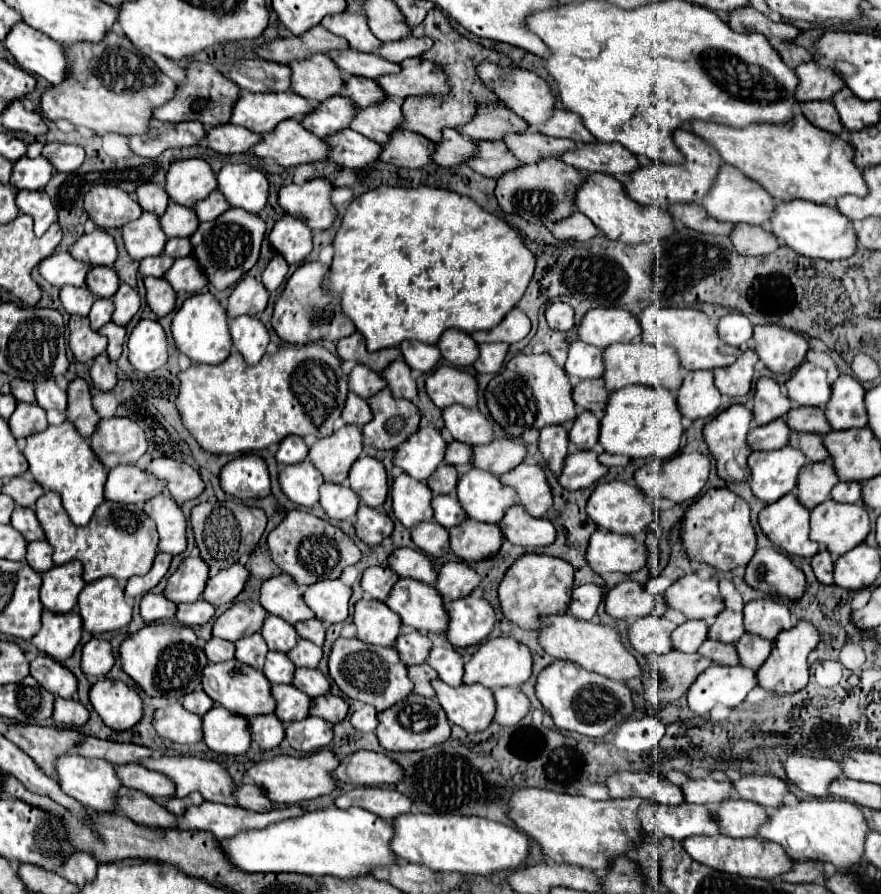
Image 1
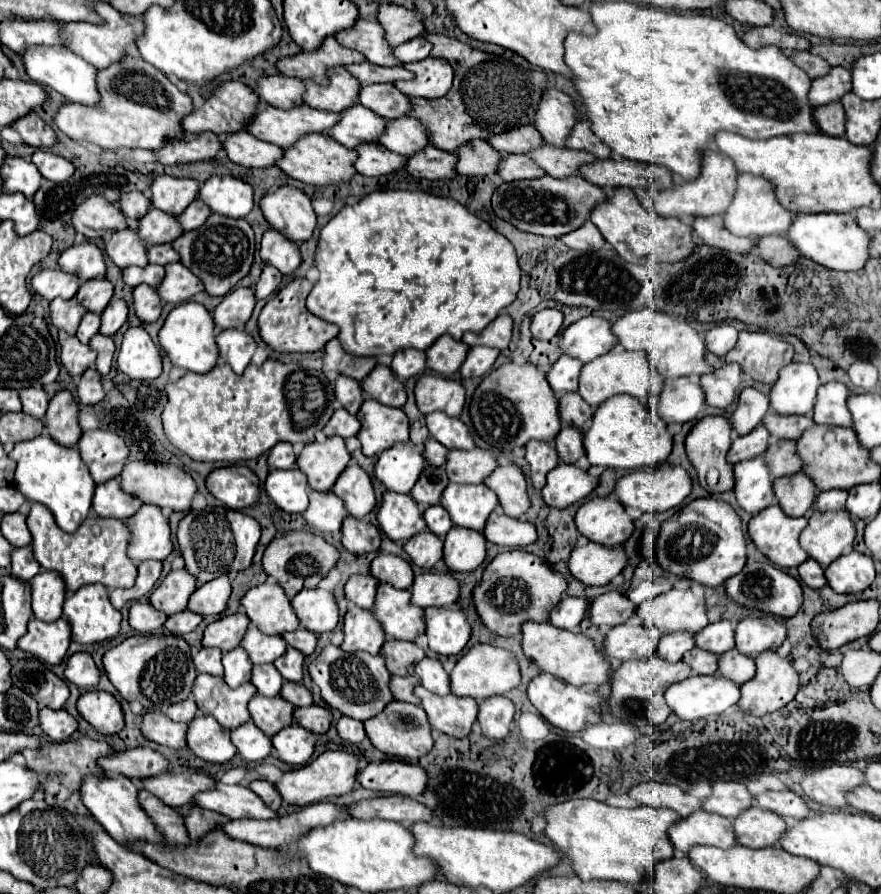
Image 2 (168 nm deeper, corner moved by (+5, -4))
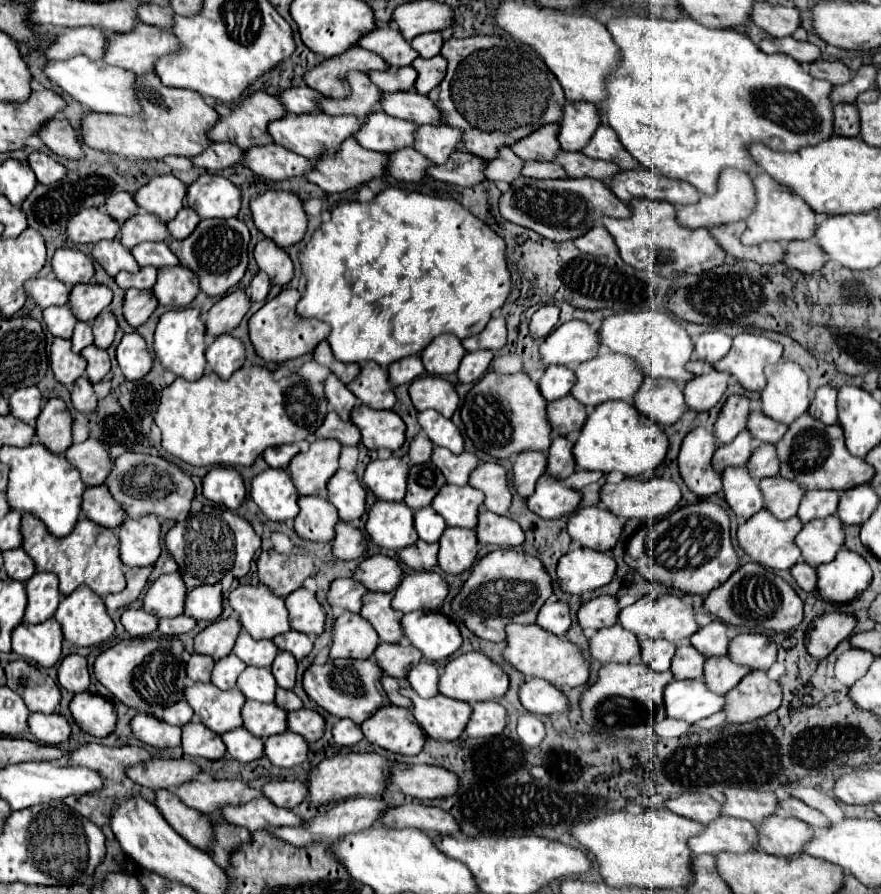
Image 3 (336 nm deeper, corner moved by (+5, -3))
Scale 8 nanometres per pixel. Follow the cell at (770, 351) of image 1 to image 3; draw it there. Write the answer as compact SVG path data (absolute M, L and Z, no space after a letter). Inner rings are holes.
M741 333L733 339L731 351L723 361L715 363L717 371L731 373L737 377L739 385L747 391L761 391L765 387L763 369L769 363L779 363L783 355L783 345L767 339L765 335Z

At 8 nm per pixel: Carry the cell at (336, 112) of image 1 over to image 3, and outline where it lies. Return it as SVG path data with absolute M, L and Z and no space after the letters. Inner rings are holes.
M373 111L363 121L363 127L355 133L355 139L365 149L393 153L403 147L411 147L411 141L415 141L415 129L417 125L411 121L391 117L383 111Z

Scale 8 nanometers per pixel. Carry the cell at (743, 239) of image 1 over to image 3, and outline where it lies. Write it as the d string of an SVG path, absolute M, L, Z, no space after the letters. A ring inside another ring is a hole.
M813 239L791 241L787 243L785 263L787 267L797 269L801 273L813 273L813 271L819 271L827 263L827 257L823 255L823 249L819 249L817 241Z

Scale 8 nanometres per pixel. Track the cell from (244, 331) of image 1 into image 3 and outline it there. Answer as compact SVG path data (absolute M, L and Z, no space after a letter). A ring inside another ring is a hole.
M225 333L207 347L205 357L209 371L217 373L221 379L229 379L245 361L245 347L239 339Z

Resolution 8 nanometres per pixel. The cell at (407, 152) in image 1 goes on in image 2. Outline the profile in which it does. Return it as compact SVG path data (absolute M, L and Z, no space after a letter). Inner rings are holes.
M425 146L425 150L415 152L407 158L405 170L415 178L439 180L455 176L455 154L443 152L435 146Z

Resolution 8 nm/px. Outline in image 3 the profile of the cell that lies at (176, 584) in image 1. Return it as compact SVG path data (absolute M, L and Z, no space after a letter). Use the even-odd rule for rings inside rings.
M177 571L169 575L161 575L147 589L145 599L143 599L143 609L155 615L157 619L181 615L185 593L187 593L185 583Z

